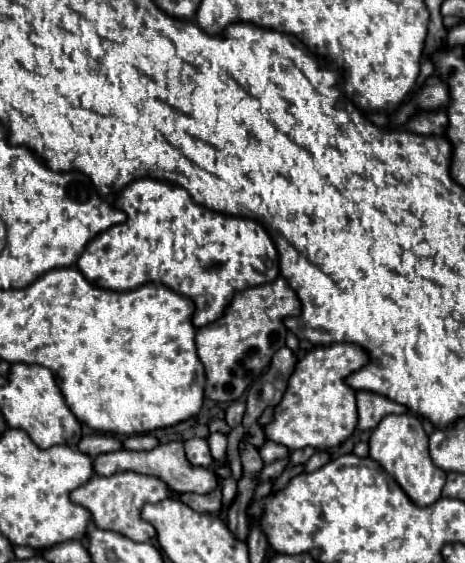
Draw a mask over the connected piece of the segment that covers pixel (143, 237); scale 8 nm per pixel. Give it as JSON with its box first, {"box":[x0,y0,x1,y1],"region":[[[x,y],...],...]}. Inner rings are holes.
{"box":[76,177,280,327],"region":[[[142,177],[138,181],[132,181],[120,193],[118,207],[128,215],[128,219],[124,223],[112,225],[110,229],[94,237],[76,263],[80,273],[98,287],[112,291],[130,291],[136,289],[140,283],[162,283],[172,291],[186,295],[194,303],[194,323],[196,327],[202,327],[210,321],[216,321],[236,293],[274,281],[280,275],[276,245],[274,241],[270,241],[270,235],[260,223],[210,211],[194,203],[194,199],[180,185]],[[260,269],[270,269],[270,279]]]}

